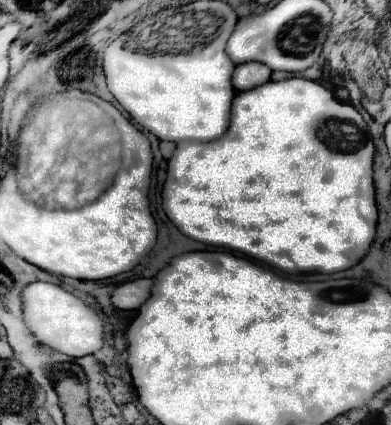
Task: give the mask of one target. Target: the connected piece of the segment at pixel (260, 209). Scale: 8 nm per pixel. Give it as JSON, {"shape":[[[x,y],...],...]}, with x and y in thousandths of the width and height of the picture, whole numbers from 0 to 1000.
{"shape":[[[693,188],[652,212],[606,216],[581,315],[540,334],[458,334],[448,362],[417,438],[417,494],[483,560],[621,593],[739,645],[893,635],[939,602],[959,565],[954,320],[928,273],[903,249],[862,240],[816,193]]]}

